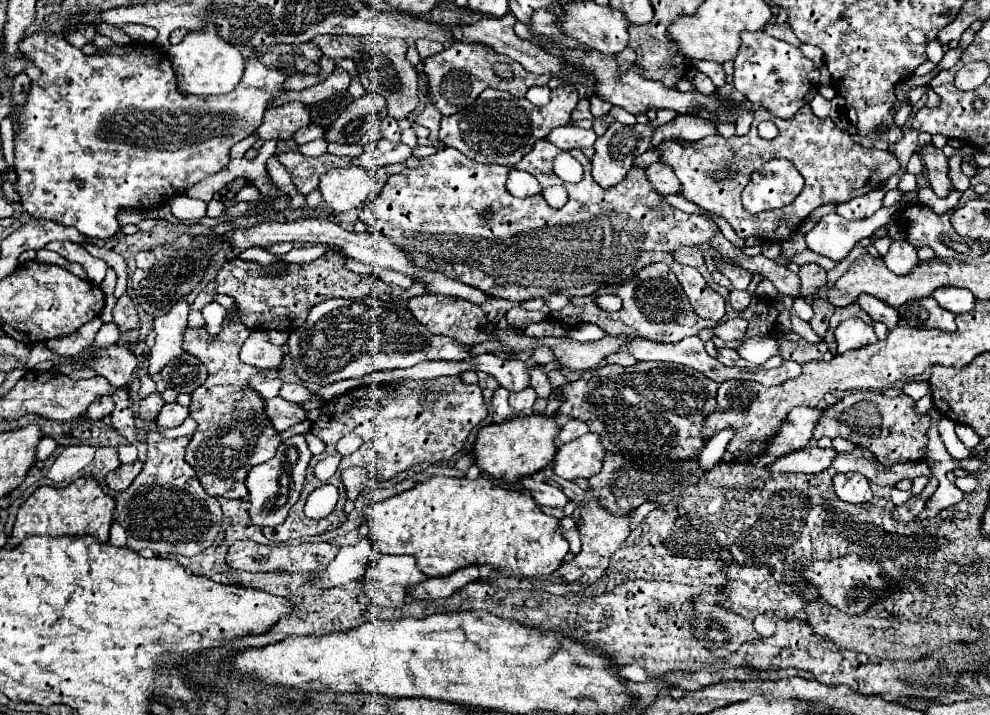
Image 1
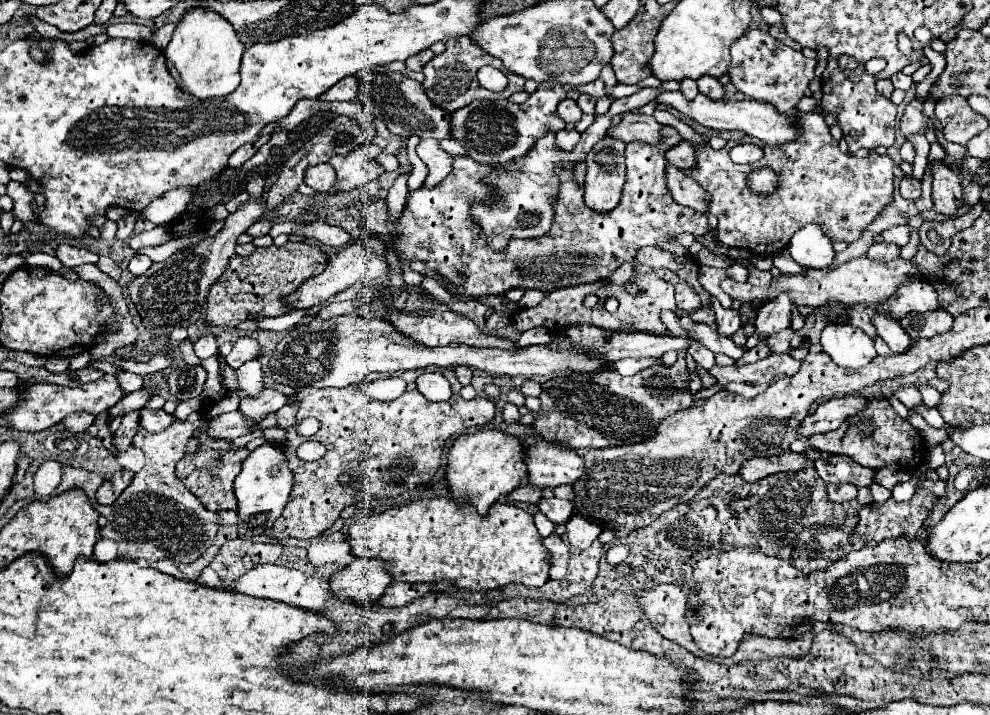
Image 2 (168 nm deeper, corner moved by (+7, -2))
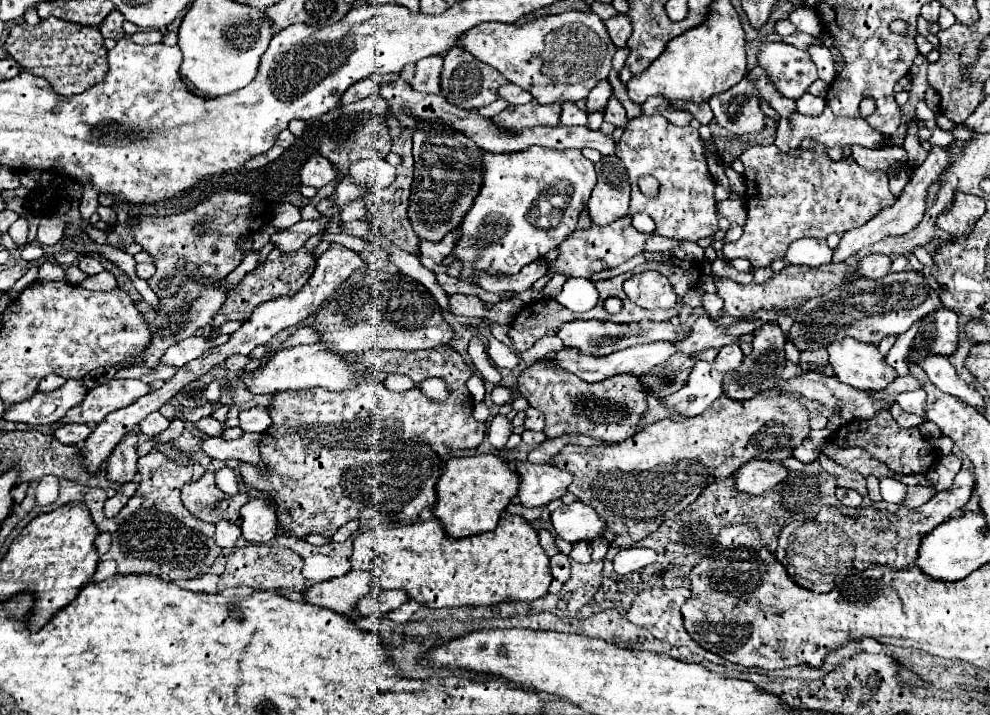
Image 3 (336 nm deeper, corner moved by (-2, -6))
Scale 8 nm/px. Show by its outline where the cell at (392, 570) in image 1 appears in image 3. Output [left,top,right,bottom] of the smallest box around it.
[305,571,375,615]

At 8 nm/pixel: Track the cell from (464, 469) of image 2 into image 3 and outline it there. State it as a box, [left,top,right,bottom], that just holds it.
[435,453,521,537]

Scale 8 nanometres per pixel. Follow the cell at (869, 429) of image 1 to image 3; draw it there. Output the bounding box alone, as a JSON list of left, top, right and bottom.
[831,409,937,475]

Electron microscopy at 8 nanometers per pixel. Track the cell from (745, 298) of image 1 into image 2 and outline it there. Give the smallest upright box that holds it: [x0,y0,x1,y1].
[710,297,742,337]

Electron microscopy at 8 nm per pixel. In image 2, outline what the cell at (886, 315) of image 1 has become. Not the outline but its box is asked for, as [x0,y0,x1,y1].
[874,313,912,353]

